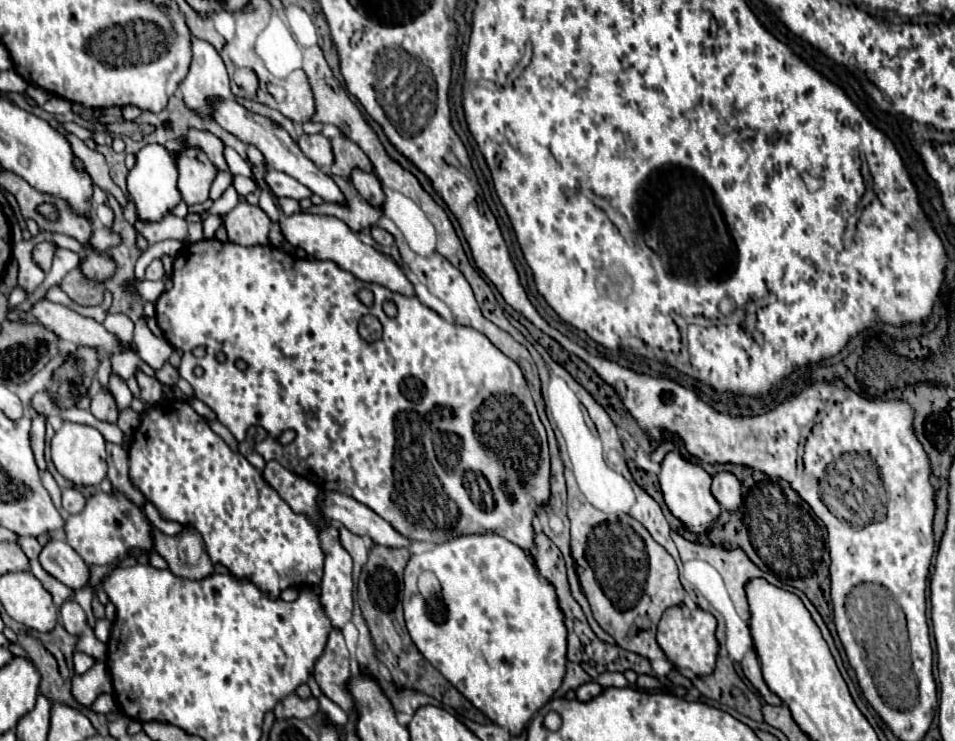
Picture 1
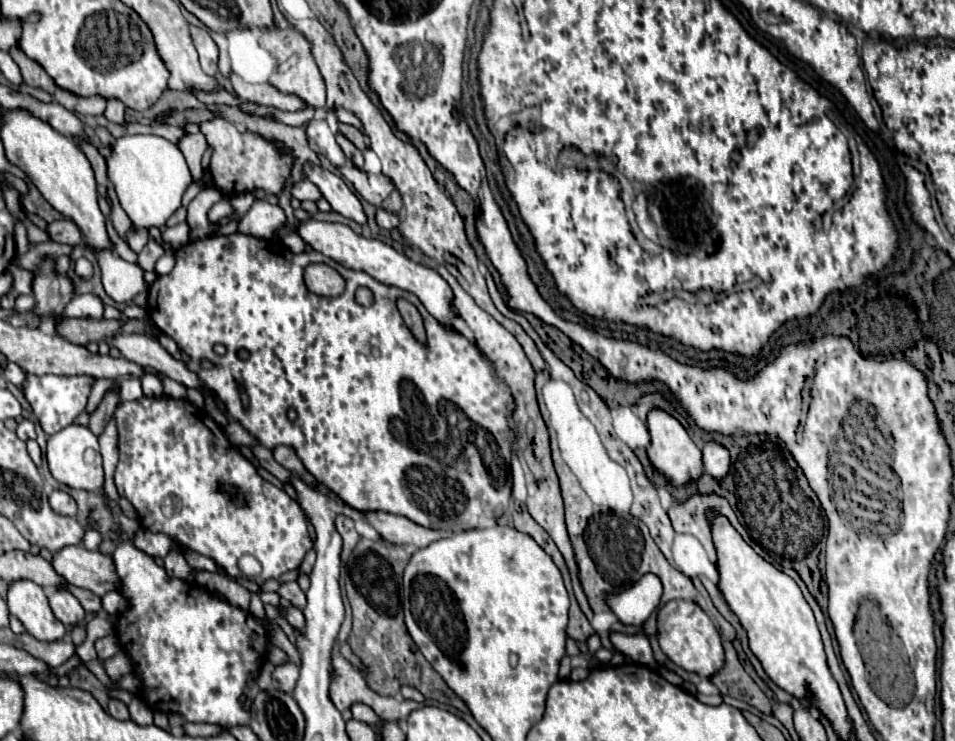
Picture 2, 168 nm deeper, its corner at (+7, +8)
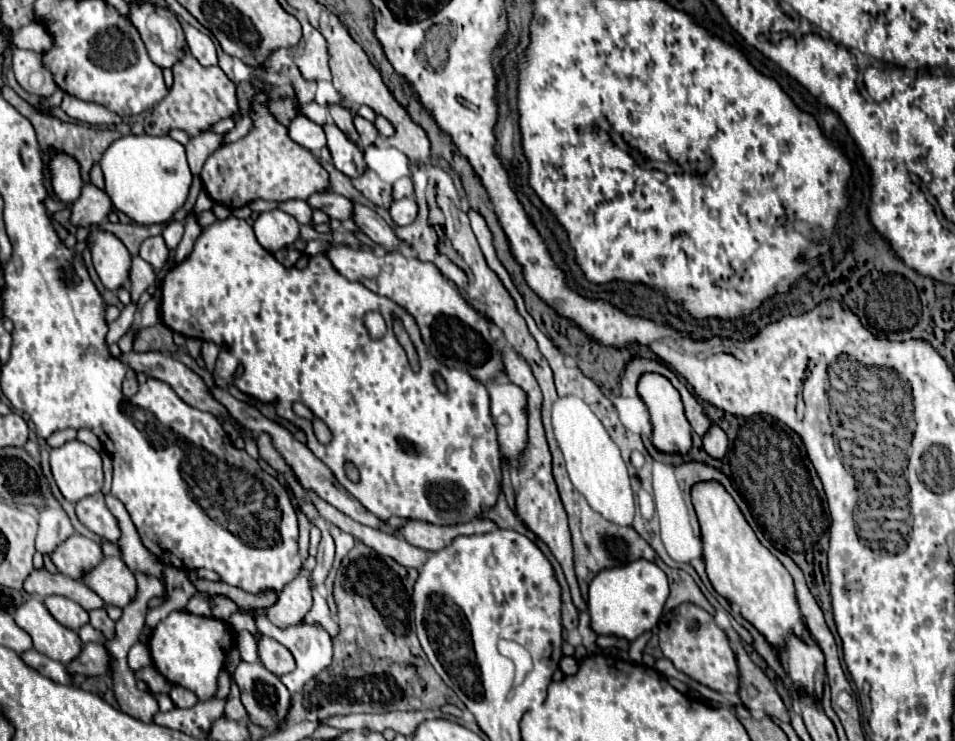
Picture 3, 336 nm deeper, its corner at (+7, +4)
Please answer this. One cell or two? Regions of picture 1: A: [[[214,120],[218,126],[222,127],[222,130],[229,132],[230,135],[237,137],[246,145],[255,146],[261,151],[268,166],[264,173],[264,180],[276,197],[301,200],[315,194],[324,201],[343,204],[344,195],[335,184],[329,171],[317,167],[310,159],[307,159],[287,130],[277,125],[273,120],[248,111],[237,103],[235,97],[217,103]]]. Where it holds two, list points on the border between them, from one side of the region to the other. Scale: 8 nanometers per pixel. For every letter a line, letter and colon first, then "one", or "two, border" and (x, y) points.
A: two, border (268, 167), (272, 166), (293, 176), (312, 193)

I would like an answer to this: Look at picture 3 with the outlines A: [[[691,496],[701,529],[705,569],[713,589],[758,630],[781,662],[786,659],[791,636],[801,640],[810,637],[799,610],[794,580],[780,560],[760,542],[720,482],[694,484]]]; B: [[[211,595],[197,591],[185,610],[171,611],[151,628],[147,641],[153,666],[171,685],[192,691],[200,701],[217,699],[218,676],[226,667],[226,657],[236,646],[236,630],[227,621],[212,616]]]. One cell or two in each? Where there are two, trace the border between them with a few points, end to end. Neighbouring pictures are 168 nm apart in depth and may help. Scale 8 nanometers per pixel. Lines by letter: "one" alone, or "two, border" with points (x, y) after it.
A: one
B: two, border (185, 610), (187, 609), (194, 614), (202, 616), (211, 616)

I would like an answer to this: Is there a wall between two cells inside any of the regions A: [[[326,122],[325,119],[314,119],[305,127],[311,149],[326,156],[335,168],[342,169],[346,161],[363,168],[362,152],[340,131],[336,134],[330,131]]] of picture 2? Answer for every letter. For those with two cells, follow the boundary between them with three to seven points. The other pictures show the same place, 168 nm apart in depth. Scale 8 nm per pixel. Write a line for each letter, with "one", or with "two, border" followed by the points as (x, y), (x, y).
A: two, border (335, 134), (335, 141), (349, 160)

